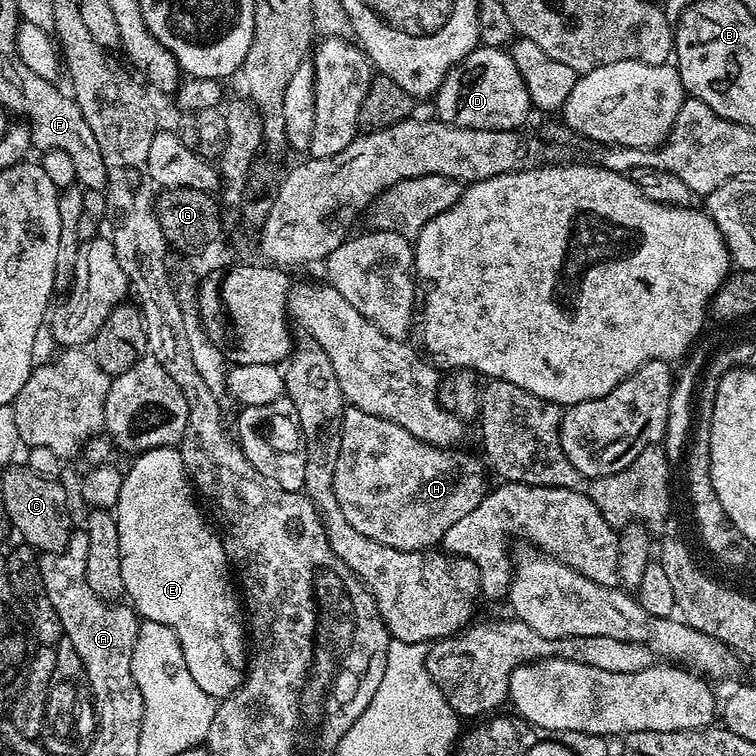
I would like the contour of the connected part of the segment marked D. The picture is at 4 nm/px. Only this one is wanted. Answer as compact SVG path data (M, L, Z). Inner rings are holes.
M477 46L463 62L455 64L448 71L442 86L436 91L434 103L436 103L435 115L440 121L470 130L514 132L523 129L523 124L528 120L528 112L533 111L532 99L526 90L526 82L522 82L522 74L518 74L518 66L514 66L511 51L483 46Z

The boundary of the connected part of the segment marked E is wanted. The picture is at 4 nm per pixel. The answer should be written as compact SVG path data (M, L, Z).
M175 447L155 448L149 452L142 452L133 460L136 461L129 468L126 468L126 471L123 473L121 493L118 494L117 504L114 507L116 521L118 522L118 546L122 546L124 596L130 601L131 607L144 620L162 622L162 626L170 626L170 630L174 630L174 634L182 646L182 654L186 658L186 666L190 666L190 675L194 677L194 682L198 682L198 686L202 690L206 690L206 694L210 694L213 698L229 696L239 684L243 684L246 675L246 628L242 623L242 608L238 603L238 592L234 587L233 577L230 575L230 561L228 555L224 552L224 541L217 535L213 525L206 519L205 513L194 495L194 489L188 479L188 472L184 468L180 453Z

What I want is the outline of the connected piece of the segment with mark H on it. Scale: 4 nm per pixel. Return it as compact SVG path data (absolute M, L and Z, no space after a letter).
M345 407L342 450L338 450L338 470L334 470L334 494L338 494L338 506L346 522L358 534L366 534L366 538L394 550L435 549L446 530L458 518L470 514L490 488L481 457L460 450L456 446L440 448L427 444L386 418Z

